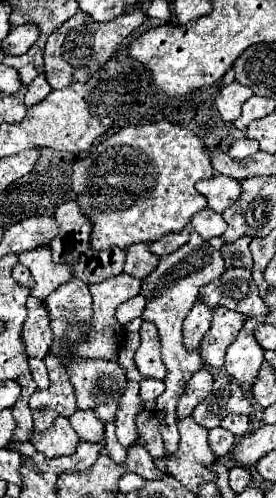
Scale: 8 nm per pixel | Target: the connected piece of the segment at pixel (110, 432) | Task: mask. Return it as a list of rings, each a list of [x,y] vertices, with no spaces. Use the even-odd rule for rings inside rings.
[[[106,424],[106,438],[104,438],[104,442],[106,442],[106,450],[108,450],[108,456],[112,458],[112,462],[124,464],[126,462],[126,450],[116,440],[114,424]]]

